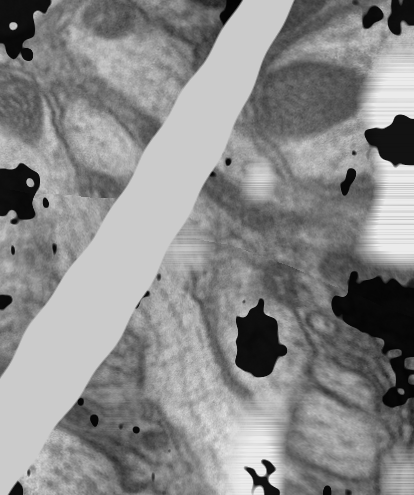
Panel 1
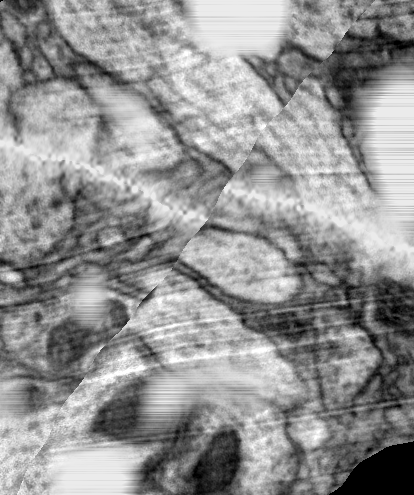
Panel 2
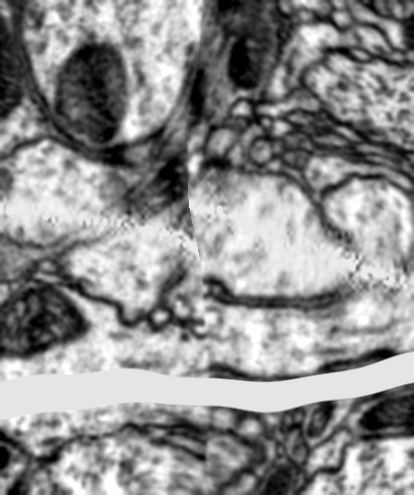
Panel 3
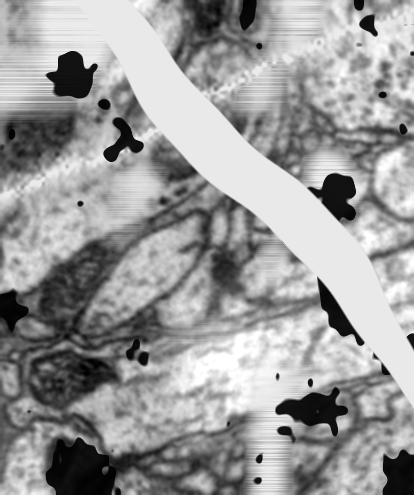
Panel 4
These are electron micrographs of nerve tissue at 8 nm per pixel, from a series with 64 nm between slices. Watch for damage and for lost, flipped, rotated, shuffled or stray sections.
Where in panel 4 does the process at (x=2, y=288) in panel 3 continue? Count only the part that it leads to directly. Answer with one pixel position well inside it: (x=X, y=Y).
(x=8, y=370)

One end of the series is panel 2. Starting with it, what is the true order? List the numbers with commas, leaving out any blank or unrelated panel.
2, 4, 1, 3

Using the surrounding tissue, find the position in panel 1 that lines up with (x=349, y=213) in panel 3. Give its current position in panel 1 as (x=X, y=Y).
(x=311, y=409)

